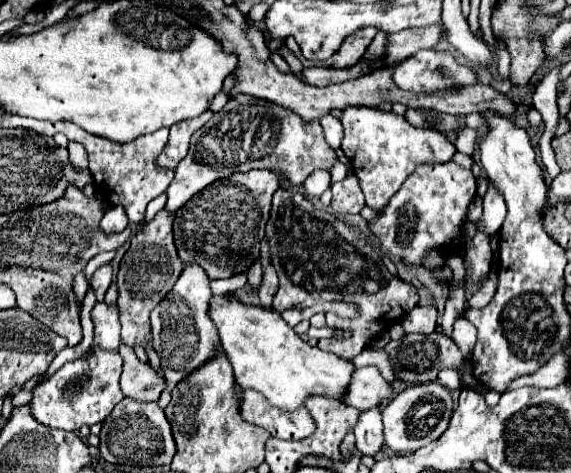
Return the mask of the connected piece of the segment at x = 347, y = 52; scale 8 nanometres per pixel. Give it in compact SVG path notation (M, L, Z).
M364 27L354 31L354 35L348 35L340 49L330 59L318 61L318 67L352 67L354 63L358 63L358 57L366 53L376 33L378 33L376 27Z

